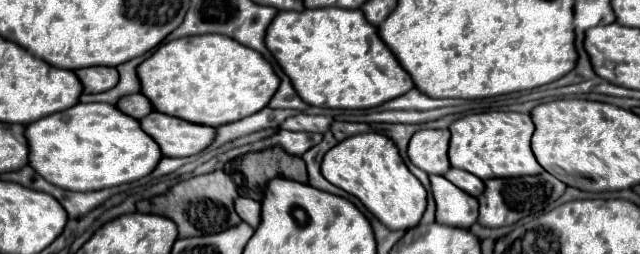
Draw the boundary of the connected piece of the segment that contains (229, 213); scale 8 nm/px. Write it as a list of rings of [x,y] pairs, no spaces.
[[[215,170],[211,174],[183,180],[175,184],[171,192],[165,192],[151,200],[143,200],[141,204],[137,204],[137,208],[139,212],[153,212],[153,214],[171,218],[179,228],[179,238],[191,238],[191,236],[213,234],[213,232],[237,226],[241,222],[241,218],[233,208],[233,202],[237,196],[239,196],[237,186],[233,184],[231,176],[227,176],[223,170]]]

